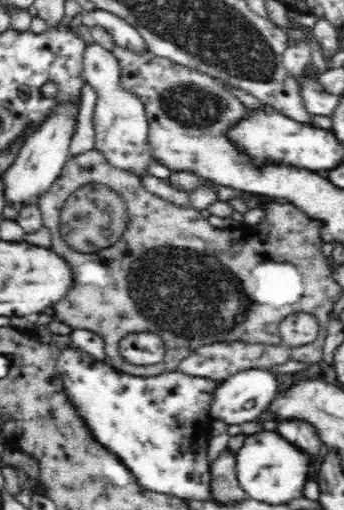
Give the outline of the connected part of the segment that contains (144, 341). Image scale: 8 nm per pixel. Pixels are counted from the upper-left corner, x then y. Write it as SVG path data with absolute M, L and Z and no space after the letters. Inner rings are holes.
M128 334L121 337L119 344L119 352L129 364L145 366L163 360L165 345L163 339L155 334Z

